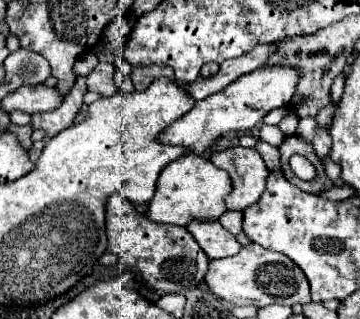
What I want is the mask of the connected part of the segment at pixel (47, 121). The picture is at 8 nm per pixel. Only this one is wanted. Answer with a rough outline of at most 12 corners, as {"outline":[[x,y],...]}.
{"outline":[[78,78],[60,108],[32,116],[50,140],[72,124],[86,94]]}

